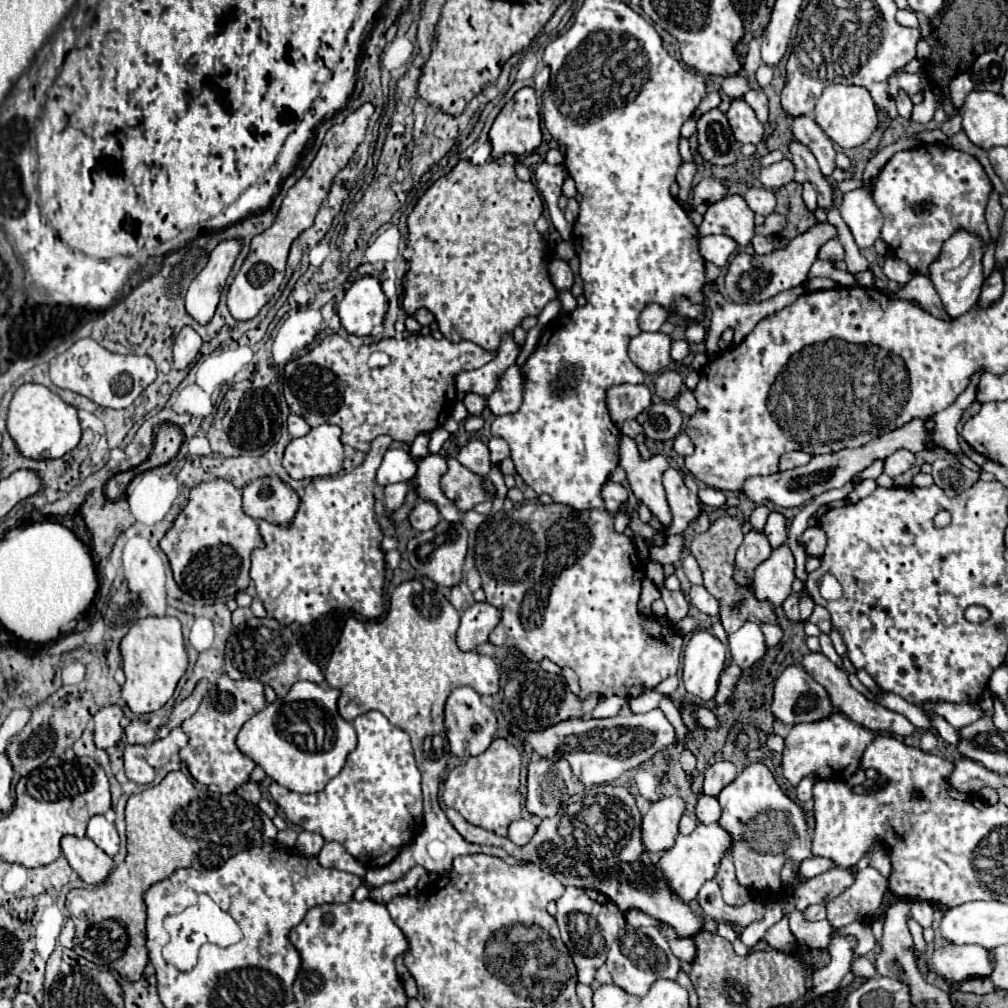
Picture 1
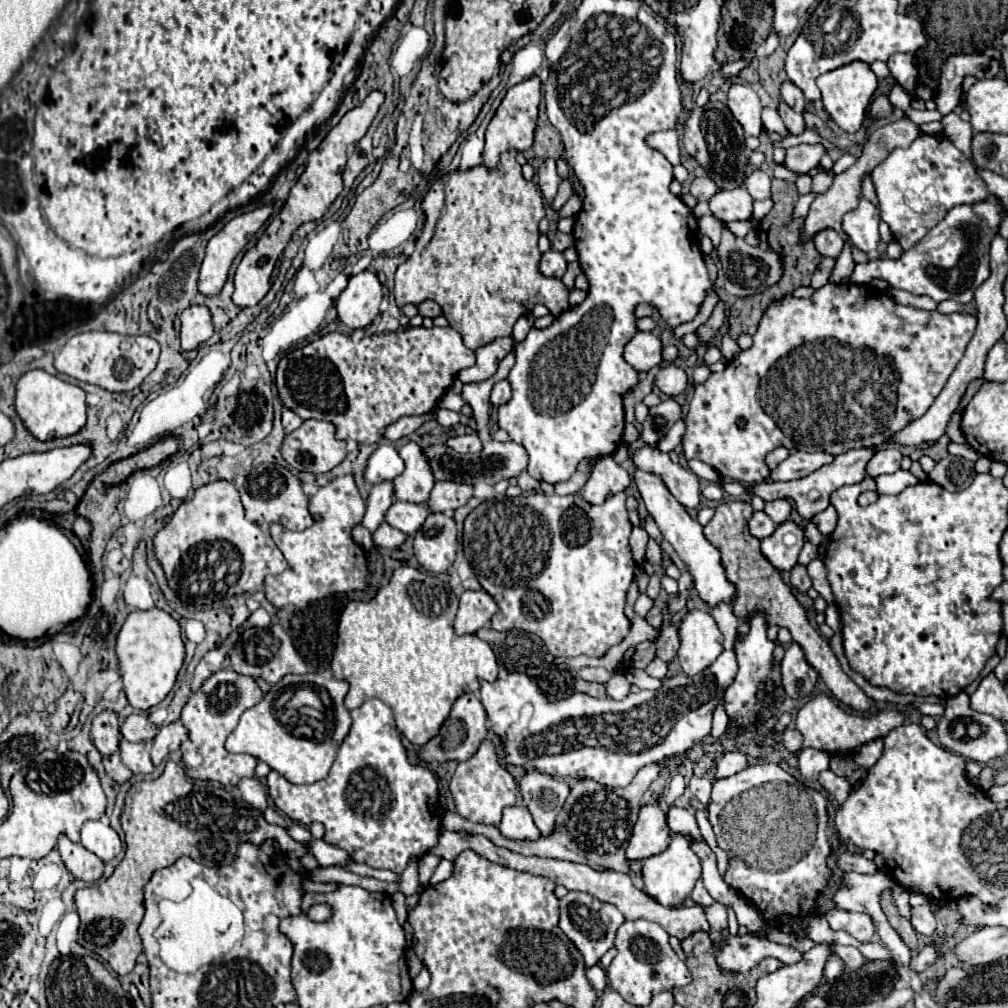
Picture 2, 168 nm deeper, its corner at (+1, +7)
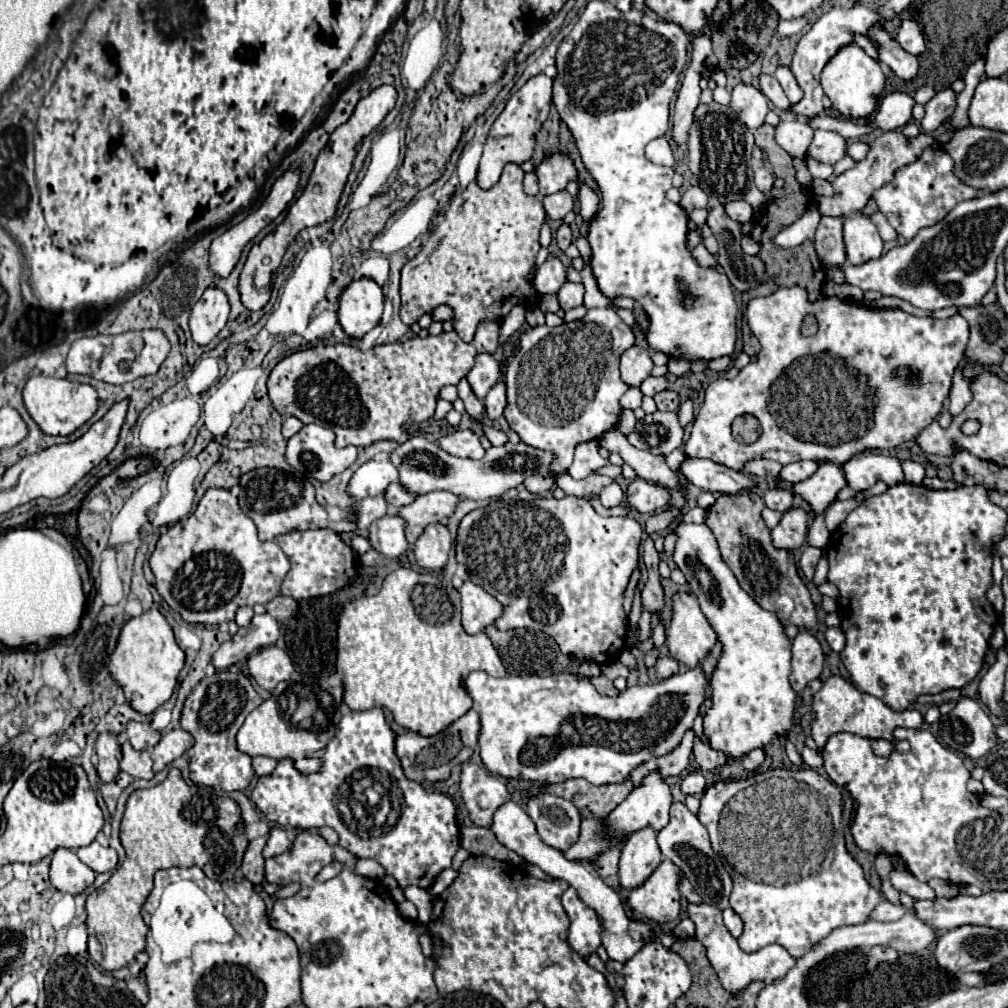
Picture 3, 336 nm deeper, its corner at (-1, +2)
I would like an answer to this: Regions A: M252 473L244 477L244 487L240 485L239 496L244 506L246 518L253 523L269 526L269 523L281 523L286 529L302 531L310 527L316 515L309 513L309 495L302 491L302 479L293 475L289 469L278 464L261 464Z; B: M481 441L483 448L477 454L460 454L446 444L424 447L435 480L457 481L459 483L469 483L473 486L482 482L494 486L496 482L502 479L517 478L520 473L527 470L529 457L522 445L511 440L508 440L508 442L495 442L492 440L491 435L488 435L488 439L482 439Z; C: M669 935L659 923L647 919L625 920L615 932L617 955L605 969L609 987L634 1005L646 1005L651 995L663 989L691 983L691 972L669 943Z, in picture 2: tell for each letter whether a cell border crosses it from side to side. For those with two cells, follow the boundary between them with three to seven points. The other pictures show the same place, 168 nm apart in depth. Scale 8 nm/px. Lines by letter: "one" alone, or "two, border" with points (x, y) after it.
A: one
B: one
C: one

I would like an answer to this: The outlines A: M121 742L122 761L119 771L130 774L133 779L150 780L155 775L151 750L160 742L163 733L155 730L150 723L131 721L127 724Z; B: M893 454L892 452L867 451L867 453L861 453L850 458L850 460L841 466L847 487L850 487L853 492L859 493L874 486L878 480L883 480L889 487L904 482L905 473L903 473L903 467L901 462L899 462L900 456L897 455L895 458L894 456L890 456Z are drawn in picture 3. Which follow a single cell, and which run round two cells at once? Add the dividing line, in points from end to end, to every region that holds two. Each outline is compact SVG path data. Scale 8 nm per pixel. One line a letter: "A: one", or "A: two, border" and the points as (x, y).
A: two, border (125, 738), (136, 749), (150, 751)
B: one

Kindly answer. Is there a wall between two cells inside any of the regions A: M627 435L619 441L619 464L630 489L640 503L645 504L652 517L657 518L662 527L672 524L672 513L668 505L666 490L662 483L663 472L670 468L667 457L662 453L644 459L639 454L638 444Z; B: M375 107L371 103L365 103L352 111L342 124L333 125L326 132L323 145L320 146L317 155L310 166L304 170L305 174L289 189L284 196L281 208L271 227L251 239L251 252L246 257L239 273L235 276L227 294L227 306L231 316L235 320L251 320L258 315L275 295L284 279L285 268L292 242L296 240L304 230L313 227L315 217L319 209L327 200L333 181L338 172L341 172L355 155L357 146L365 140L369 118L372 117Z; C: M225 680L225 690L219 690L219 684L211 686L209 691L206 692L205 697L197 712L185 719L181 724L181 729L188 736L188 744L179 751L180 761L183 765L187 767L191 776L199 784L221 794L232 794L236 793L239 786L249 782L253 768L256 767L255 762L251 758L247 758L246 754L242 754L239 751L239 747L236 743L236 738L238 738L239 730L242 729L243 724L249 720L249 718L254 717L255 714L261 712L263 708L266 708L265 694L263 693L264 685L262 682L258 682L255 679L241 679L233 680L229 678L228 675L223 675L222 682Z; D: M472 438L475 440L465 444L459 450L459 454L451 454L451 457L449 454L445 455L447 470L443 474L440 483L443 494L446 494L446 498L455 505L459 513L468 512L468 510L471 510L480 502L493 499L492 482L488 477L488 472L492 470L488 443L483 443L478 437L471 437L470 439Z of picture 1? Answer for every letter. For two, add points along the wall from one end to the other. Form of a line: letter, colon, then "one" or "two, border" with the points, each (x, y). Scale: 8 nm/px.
A: one
B: one
C: one
D: two, border (454, 455), (468, 469), (480, 475), (487, 475)

